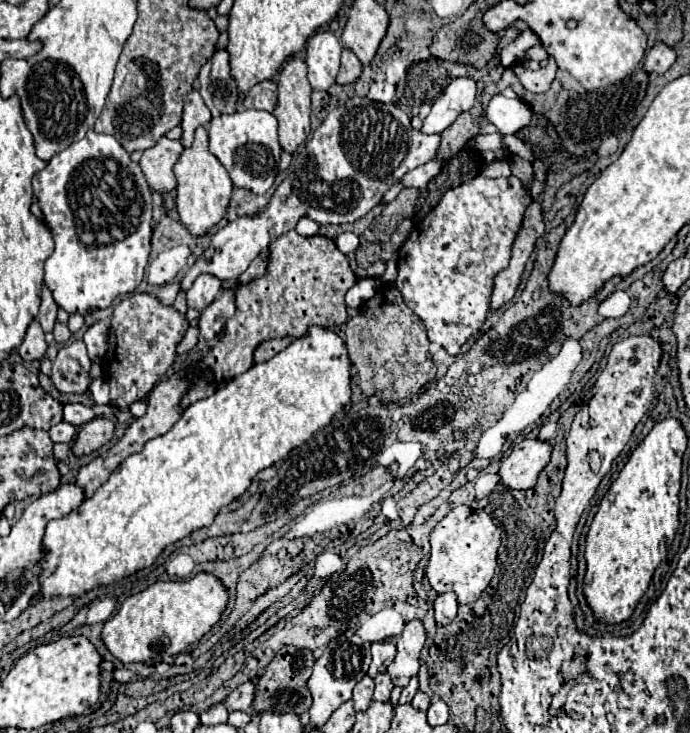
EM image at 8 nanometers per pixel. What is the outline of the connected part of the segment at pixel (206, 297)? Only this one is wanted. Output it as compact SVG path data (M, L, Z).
M203 273L195 279L193 287L187 291L187 305L203 311L209 303L213 303L221 295L221 281L215 275Z

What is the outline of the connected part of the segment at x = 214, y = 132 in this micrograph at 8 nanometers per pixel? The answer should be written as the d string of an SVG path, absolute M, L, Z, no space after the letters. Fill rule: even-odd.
M239 109L233 115L219 115L209 123L209 151L223 163L233 185L263 195L275 181L281 145L277 141L277 119L269 111Z

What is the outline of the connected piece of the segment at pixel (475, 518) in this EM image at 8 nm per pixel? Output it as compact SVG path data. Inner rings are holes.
M467 505L453 509L441 523L437 523L437 527L431 533L431 557L429 557L429 565L425 569L425 575L431 583L431 587L437 593L447 593L447 591L457 593L459 605L473 603L487 589L489 581L495 575L499 545L501 545L501 529L493 523L493 519L485 511L475 511Z

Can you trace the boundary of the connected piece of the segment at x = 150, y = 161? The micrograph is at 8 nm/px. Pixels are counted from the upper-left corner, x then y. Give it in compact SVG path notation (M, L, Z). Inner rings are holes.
M161 137L155 147L143 151L139 165L153 191L165 193L175 189L177 181L173 175L173 165L179 159L181 151L183 151L183 145L169 137Z

